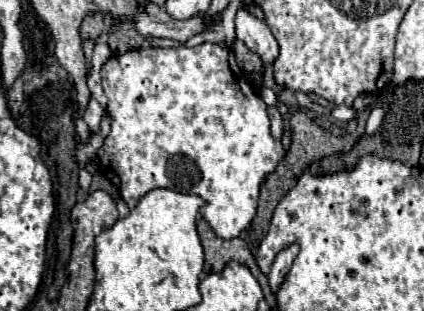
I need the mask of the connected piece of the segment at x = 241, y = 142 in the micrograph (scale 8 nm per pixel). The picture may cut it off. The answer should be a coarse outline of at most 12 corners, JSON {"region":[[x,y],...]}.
{"region":[[217,43],[101,67],[97,163],[131,209],[239,237],[285,149]]}

